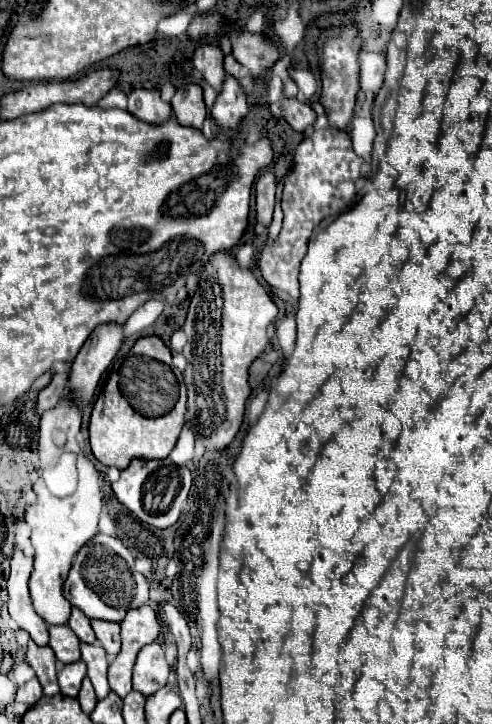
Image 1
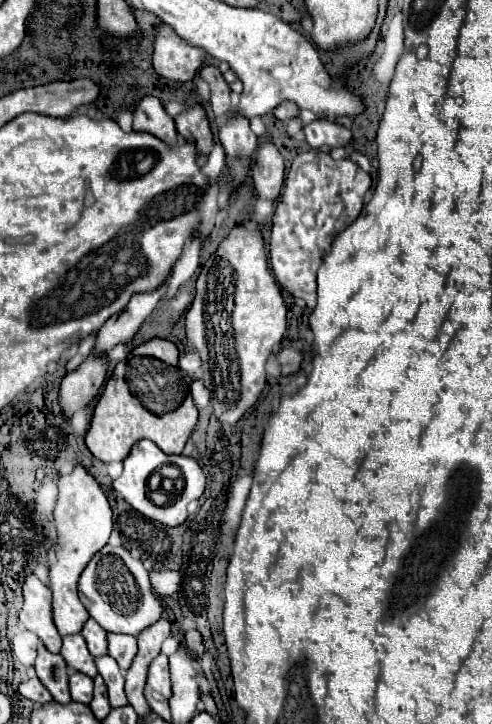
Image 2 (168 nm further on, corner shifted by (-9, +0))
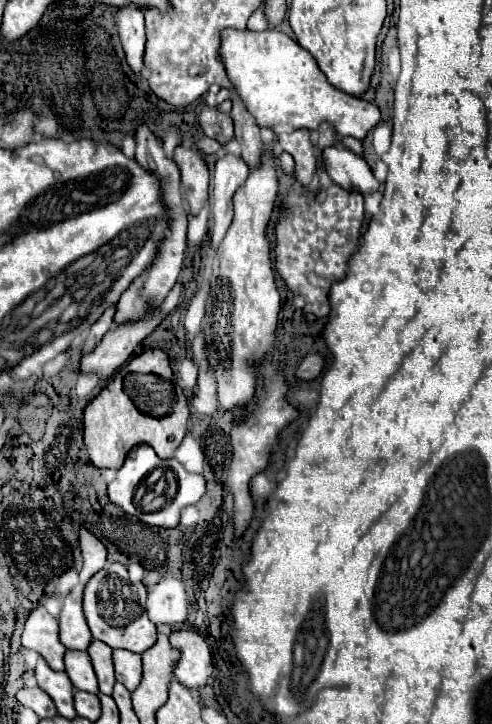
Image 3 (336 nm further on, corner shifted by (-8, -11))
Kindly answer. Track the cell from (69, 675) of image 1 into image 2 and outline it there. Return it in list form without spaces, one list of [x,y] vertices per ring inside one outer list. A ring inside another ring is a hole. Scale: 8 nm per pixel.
[[[74,673],[70,677],[70,695],[72,701],[88,705],[92,701],[92,679],[84,673]]]

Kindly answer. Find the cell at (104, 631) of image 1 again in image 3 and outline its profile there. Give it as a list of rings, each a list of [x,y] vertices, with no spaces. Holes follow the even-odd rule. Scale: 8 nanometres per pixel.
[[[113,650],[113,666],[117,682],[121,682],[129,692],[141,682],[141,656],[125,650]]]

